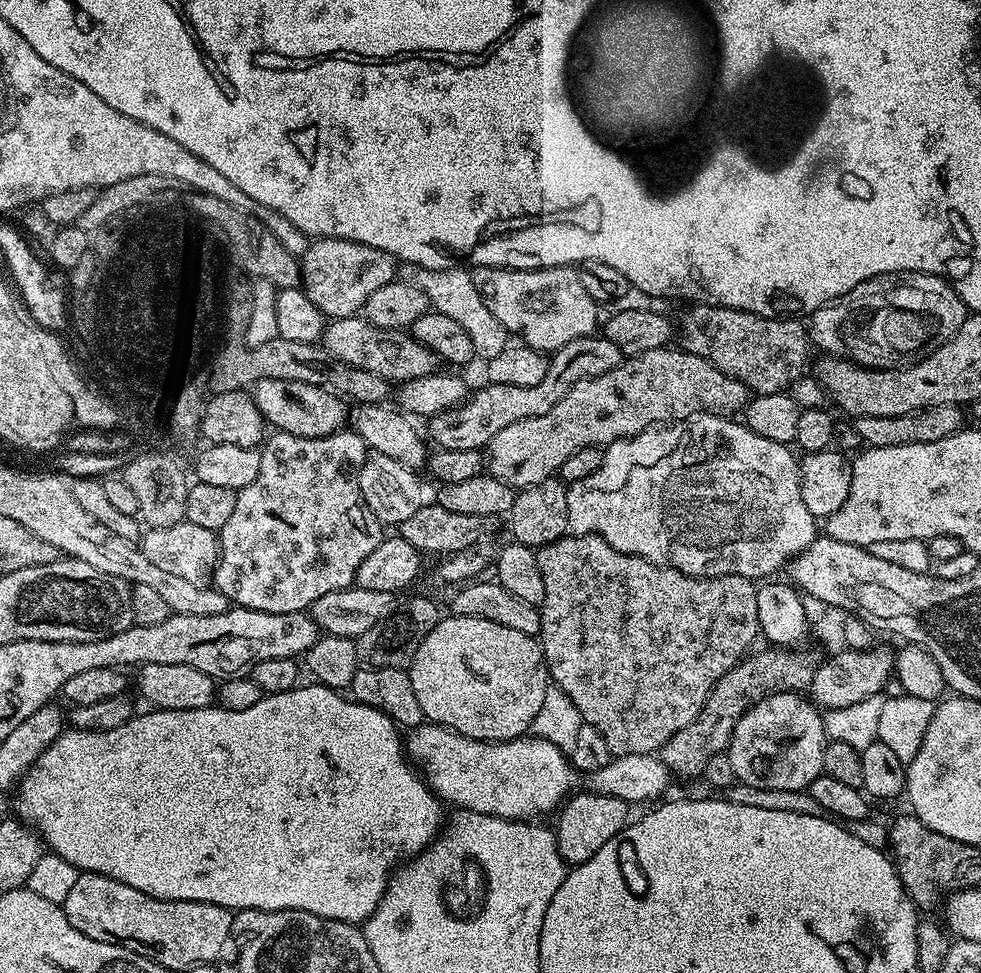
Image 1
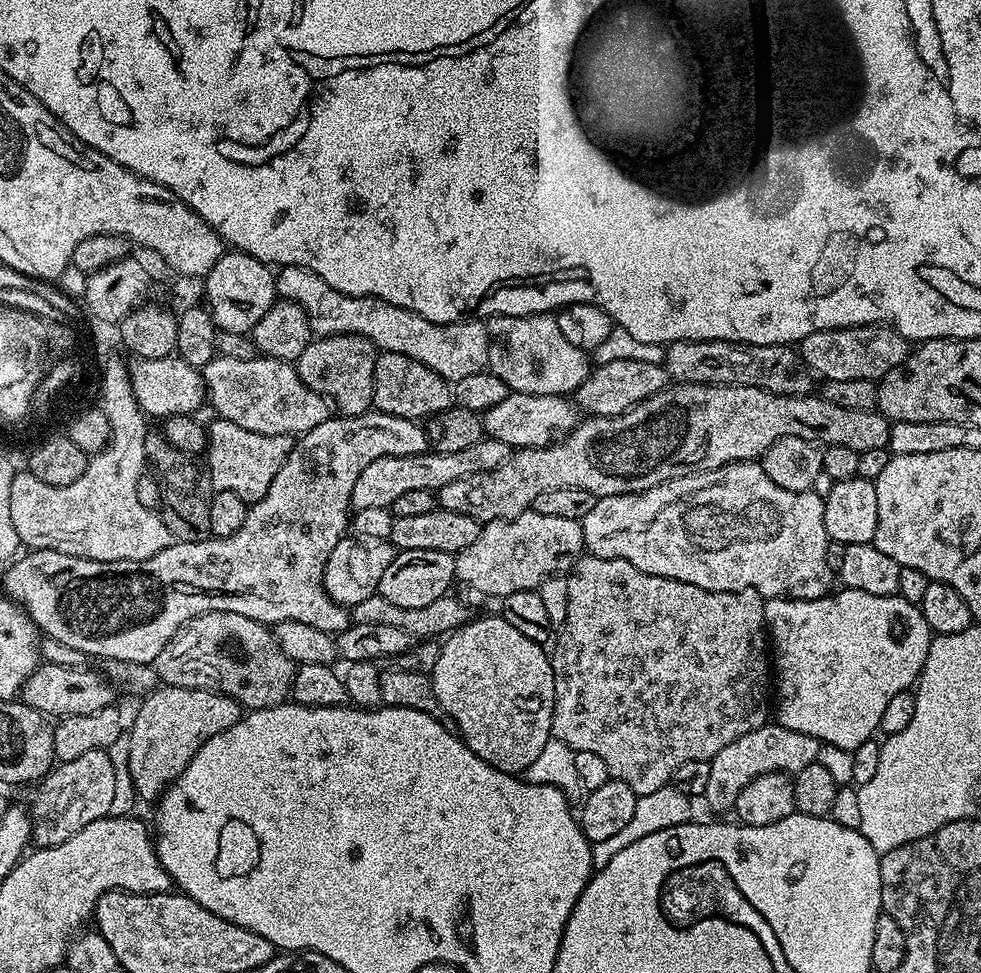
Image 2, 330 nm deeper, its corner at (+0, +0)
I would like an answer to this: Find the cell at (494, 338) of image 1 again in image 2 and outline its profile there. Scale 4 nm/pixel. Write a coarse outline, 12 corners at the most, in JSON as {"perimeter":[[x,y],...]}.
{"perimeter":[[285,264],[276,295],[317,337],[364,336],[455,382],[488,368],[480,318],[430,322]]}

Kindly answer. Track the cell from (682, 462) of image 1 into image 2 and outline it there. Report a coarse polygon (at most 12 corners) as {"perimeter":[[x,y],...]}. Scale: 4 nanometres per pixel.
{"perimeter":[[743,460],[599,497],[591,555],[702,590],[834,588],[824,498]]}

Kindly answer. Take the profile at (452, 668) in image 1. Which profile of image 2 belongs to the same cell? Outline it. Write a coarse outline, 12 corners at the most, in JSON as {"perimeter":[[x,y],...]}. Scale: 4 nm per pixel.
{"perimeter":[[498,614],[440,644],[466,747],[524,774],[553,739],[545,645]]}

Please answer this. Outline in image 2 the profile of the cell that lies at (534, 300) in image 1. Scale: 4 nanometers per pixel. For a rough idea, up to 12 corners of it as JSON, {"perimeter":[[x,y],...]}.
{"perimeter":[[555,315],[489,316],[488,368],[509,390],[568,396],[589,353]]}

